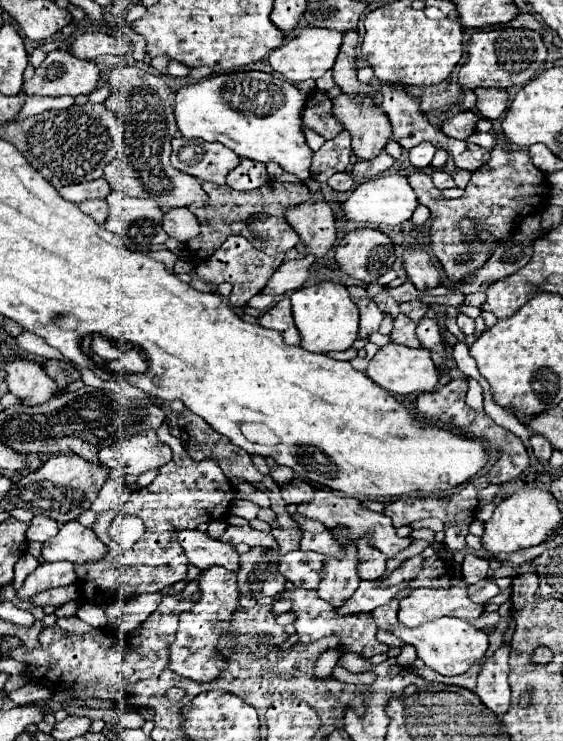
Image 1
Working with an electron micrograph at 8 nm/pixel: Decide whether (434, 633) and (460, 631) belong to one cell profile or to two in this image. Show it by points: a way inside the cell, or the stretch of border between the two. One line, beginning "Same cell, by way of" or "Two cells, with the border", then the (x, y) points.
Same cell, by way of (447, 638)

